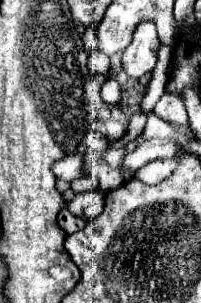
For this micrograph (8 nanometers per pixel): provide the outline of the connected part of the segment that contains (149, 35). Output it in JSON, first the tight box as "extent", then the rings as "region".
{"extent":[123,19,161,79],"region":[[[150,19],[142,20],[141,25],[137,25],[137,29],[133,33],[131,45],[123,53],[125,73],[133,79],[139,79],[145,73],[153,71],[153,67],[157,63],[159,45],[161,45],[161,41],[157,37],[157,29],[155,29],[153,21]]]}

